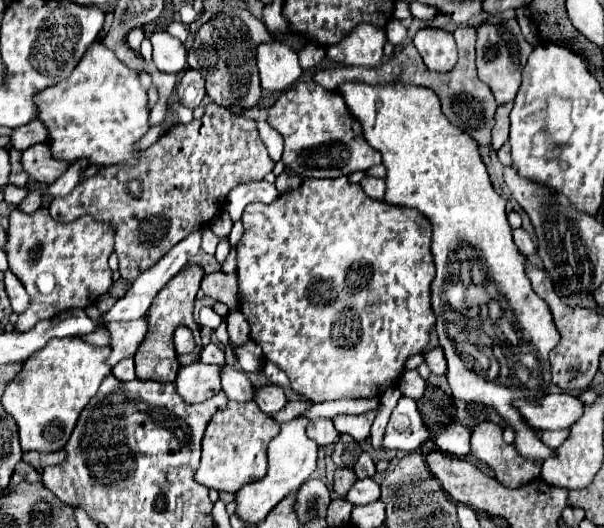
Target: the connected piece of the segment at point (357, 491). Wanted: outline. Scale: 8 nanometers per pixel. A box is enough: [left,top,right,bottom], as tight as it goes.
[347,478,379,506]

